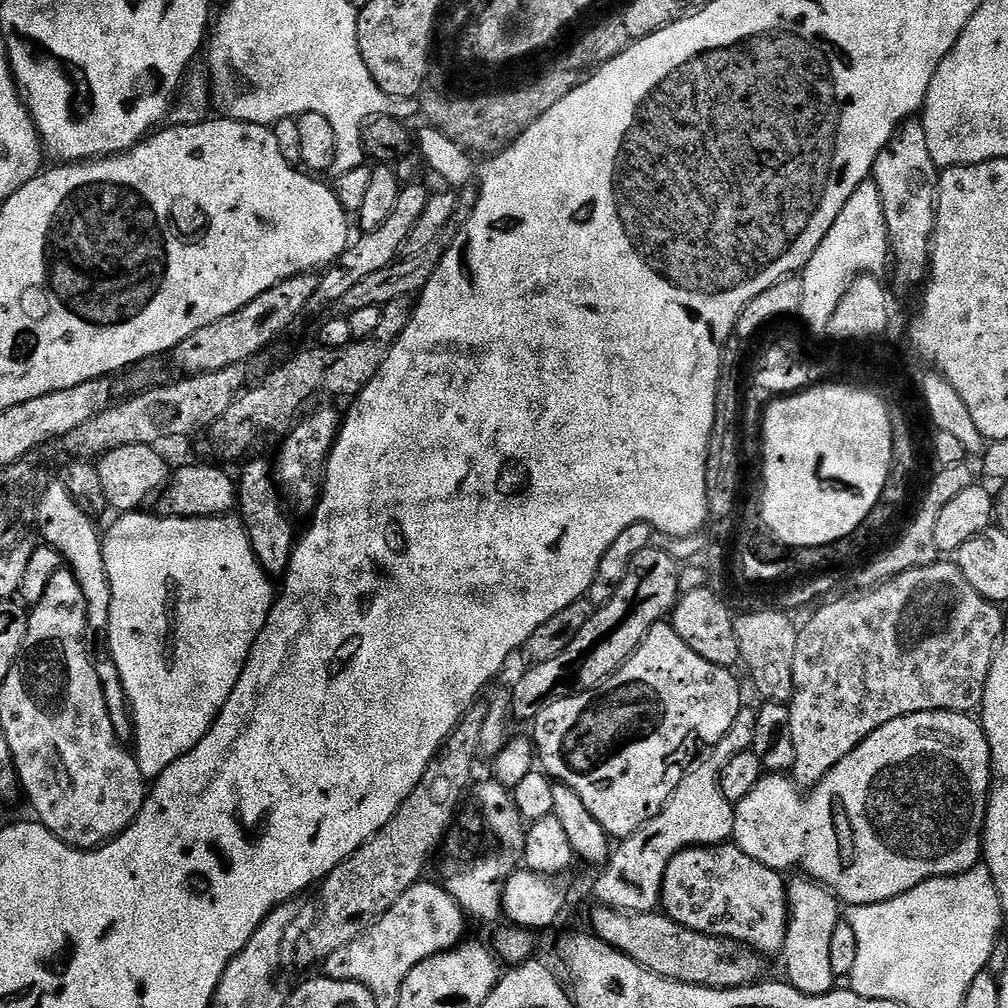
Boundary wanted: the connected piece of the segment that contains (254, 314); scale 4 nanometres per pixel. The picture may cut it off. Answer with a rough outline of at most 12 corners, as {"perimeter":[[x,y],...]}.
{"perimeter":[[315,275],[286,278],[170,359],[184,374],[248,364],[303,312]]}

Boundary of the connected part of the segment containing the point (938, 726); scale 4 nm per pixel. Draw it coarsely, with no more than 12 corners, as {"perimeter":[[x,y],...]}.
{"perimeter":[[894,718],[805,795],[764,775],[732,840],[845,905],[981,863],[992,751]]}

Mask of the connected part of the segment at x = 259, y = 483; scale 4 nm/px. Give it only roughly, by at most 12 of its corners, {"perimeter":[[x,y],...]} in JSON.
{"perimeter":[[273,465],[238,475],[238,519],[262,570],[282,578],[298,532]]}

